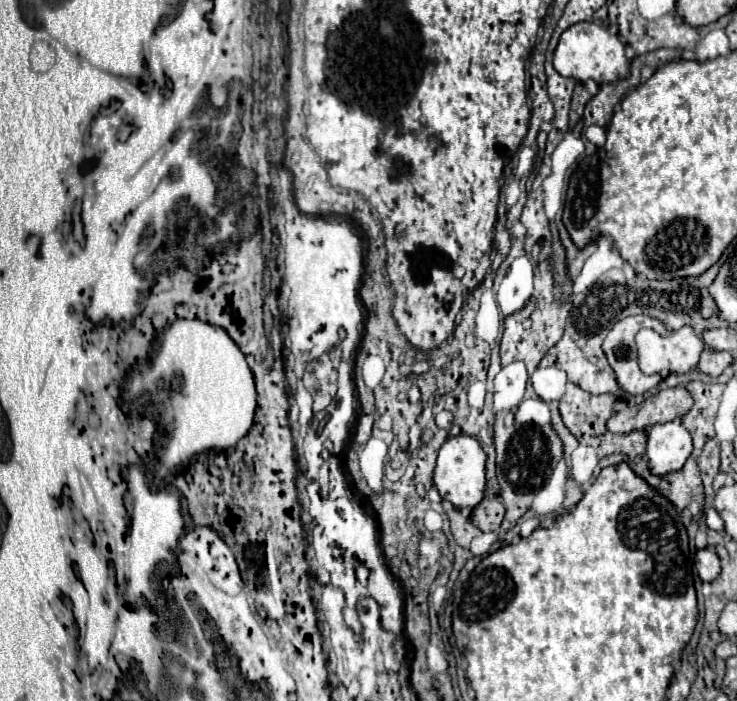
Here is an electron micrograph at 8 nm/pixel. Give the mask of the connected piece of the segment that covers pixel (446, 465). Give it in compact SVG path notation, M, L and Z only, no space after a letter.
M464 434L448 438L438 452L438 460L434 468L434 486L438 488L442 500L452 502L454 508L478 506L484 498L484 486L486 486L484 466L486 466L486 454L480 442L476 442L476 438Z

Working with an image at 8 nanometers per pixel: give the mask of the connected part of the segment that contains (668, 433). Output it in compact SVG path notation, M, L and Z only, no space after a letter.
M680 420L656 424L646 432L646 464L656 476L678 472L692 452L692 438Z

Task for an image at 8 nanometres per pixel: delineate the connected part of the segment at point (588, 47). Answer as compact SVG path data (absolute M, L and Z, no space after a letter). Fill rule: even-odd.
M578 22L570 26L558 40L554 50L554 68L562 76L570 76L578 82L594 80L594 82L614 82L630 76L630 62L624 56L624 44L618 36L610 34L606 28L594 22Z

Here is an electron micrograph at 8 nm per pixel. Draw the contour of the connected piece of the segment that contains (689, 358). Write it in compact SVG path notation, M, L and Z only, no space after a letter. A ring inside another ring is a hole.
M684 326L676 332L668 332L666 336L660 336L654 330L640 330L636 334L636 348L638 348L638 366L644 374L668 376L668 374L684 374L694 370L704 350L704 342L690 326Z

